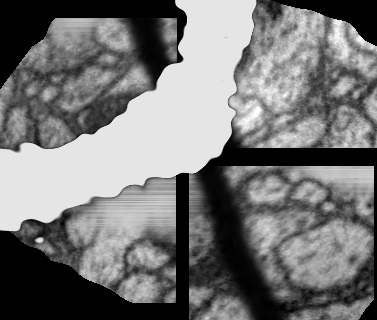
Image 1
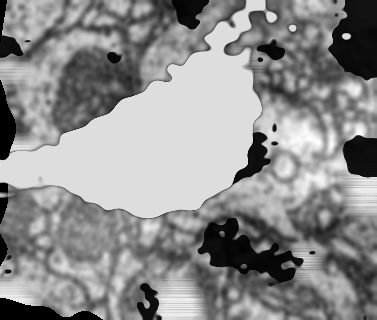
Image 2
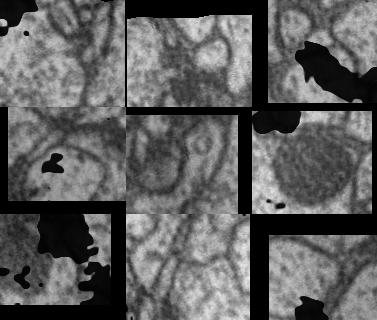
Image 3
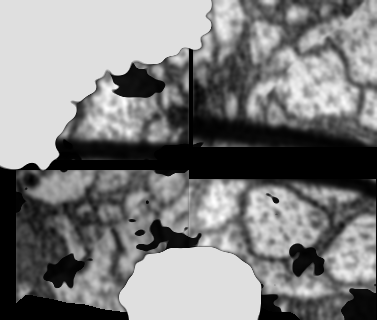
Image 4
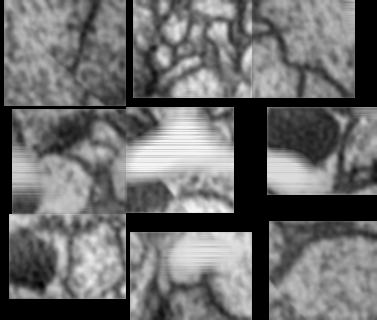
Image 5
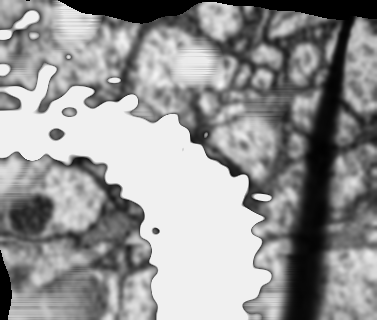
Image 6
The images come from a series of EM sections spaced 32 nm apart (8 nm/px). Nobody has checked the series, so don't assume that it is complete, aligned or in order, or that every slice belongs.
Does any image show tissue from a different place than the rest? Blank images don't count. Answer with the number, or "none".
2

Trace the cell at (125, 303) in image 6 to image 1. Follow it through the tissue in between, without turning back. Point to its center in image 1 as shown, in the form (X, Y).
(353, 130)

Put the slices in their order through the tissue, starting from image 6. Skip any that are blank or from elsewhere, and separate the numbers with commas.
6, 5, 4, 3, 1

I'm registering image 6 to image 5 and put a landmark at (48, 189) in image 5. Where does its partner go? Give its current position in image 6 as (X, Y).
(57, 202)

